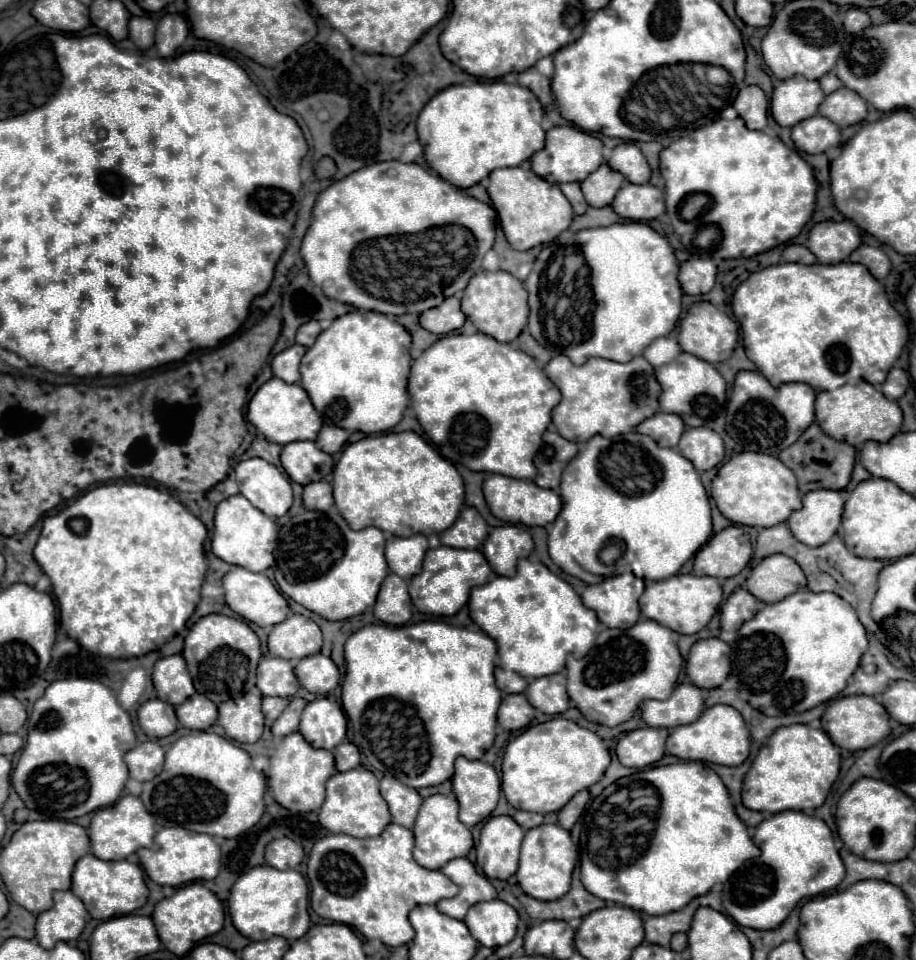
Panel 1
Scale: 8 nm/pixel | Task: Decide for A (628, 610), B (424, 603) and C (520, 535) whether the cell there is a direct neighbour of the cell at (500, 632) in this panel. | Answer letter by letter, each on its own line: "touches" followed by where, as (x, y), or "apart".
A: touches (590, 609)
B: touches (476, 586)
C: touches (515, 568)

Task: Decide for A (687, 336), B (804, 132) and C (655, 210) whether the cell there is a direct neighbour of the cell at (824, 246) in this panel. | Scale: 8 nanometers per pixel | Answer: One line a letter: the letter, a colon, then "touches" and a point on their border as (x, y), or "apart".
A: apart
B: apart
C: apart

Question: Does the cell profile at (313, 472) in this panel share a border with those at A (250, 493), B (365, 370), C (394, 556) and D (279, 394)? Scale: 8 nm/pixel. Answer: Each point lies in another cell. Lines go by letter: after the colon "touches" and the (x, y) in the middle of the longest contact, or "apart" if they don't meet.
A: touches (287, 475)
B: apart
C: apart
D: touches (298, 440)

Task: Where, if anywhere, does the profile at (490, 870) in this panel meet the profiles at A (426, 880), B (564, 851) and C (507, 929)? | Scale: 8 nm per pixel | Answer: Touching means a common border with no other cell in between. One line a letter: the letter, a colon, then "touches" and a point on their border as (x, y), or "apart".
A: apart
B: touches (519, 852)
C: apart

